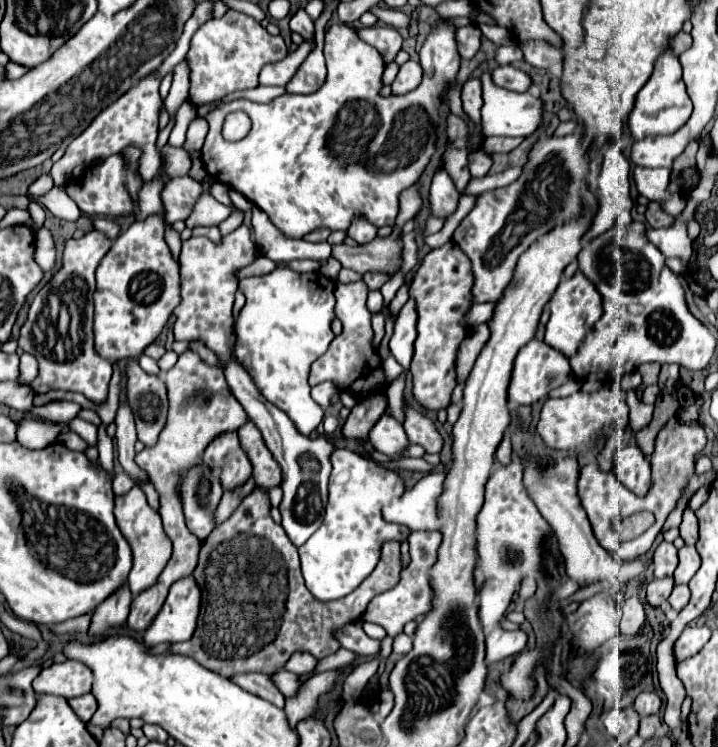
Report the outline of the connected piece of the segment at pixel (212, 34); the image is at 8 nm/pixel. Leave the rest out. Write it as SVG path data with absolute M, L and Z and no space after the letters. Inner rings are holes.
M226 11L224 17L206 21L192 37L186 57L190 63L190 101L194 105L202 105L234 91L254 89L258 87L260 69L266 63L284 59L286 55L288 49L282 37L270 35L256 19L244 13Z

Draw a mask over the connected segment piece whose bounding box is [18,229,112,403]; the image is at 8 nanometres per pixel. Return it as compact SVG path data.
M90 231L82 239L68 239L62 253L62 265L52 275L48 285L32 299L28 309L28 319L20 329L18 347L34 355L40 363L40 373L32 381L36 393L46 393L50 389L84 393L88 399L102 403L108 395L112 365L108 359L98 357L94 351L94 271L102 257L108 253L112 241L100 233Z

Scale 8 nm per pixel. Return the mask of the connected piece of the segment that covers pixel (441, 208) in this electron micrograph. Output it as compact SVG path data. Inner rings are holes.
M440 171L434 177L430 187L430 213L434 217L446 219L456 211L458 199L460 199L460 193L456 191L450 175L446 171Z

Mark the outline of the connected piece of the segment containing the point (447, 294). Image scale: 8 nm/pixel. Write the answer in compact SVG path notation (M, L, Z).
M450 241L438 249L432 249L422 257L422 263L414 275L410 293L418 303L418 337L414 343L414 359L410 365L412 373L412 395L428 411L448 409L454 383L454 359L458 345L462 343L466 329L462 327L462 315L474 305L470 299L472 271L470 259Z

